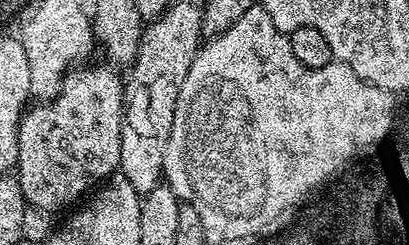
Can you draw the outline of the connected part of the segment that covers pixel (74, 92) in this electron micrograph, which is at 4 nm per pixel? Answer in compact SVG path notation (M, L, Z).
M103 64L97 65L96 68L83 66L78 71L68 71L54 100L36 103L36 108L28 107L19 119L17 179L23 191L24 201L32 209L39 209L48 214L55 214L58 208L70 209L75 204L74 200L82 201L92 189L119 172L125 80L122 75L118 76L115 73L118 71L114 67Z

